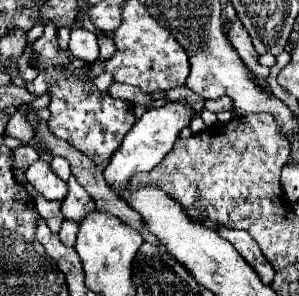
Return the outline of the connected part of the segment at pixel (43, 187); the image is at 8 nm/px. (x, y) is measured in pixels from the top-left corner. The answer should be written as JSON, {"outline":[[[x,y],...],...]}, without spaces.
{"outline":[[[38,159],[36,163],[32,163],[26,171],[26,179],[28,183],[42,193],[46,199],[50,201],[62,201],[68,193],[68,185],[66,181],[62,181],[52,169],[50,163],[44,159]]]}

